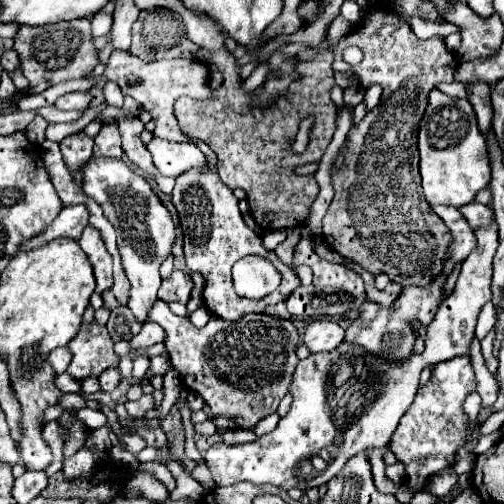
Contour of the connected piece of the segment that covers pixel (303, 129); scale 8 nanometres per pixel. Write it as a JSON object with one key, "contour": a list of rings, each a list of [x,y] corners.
{"contour":[[[303,120],[303,124],[299,126],[299,132],[297,132],[297,138],[293,142],[293,150],[295,152],[303,152],[307,142],[309,142],[309,130],[311,130],[311,120]]]}

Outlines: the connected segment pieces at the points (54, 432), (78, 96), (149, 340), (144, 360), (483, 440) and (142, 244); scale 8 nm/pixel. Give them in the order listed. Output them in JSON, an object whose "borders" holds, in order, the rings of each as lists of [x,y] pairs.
{"borders":[[[[53,420],[44,426],[42,434],[53,454],[52,463],[46,469],[44,469],[44,473],[48,477],[51,477],[62,469],[60,466],[64,460],[62,448],[65,431],[63,428],[61,428],[61,426],[59,426],[57,420]]],[[[71,92],[61,96],[53,106],[57,110],[85,110],[89,106],[91,96],[87,92]]],[[[145,322],[141,332],[131,340],[131,346],[133,348],[139,348],[139,346],[151,346],[155,342],[163,342],[165,340],[165,330],[155,324],[155,322]]],[[[139,356],[139,358],[135,358],[135,360],[133,360],[133,372],[131,372],[133,380],[139,382],[139,380],[145,376],[147,368],[149,368],[149,358],[147,358],[147,356]]],[[[493,432],[493,434],[489,434],[489,436],[481,436],[479,442],[477,442],[477,446],[475,446],[475,454],[481,454],[481,452],[489,450],[497,440],[499,440],[499,434],[497,434],[497,432]]],[[[93,158],[87,162],[83,172],[83,192],[103,208],[105,218],[117,228],[117,248],[123,260],[123,270],[131,282],[129,308],[143,324],[147,320],[147,310],[157,300],[157,290],[161,286],[159,266],[171,254],[177,238],[173,218],[159,196],[153,192],[147,178],[133,172],[123,160]]]]}

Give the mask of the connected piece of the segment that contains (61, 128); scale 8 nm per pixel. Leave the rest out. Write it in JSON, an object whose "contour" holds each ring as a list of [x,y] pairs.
{"contour":[[[104,101],[97,106],[97,108],[87,108],[82,117],[76,121],[67,123],[50,123],[45,133],[46,140],[60,143],[66,136],[84,130],[84,128],[107,106],[107,102]]]}

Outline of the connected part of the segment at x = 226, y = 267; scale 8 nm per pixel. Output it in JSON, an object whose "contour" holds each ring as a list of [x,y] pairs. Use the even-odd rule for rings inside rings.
{"contour":[[[209,168],[205,172],[189,170],[189,172],[181,174],[177,178],[177,184],[175,184],[175,190],[173,190],[173,204],[179,212],[181,226],[183,226],[183,236],[185,236],[183,246],[185,246],[187,268],[191,272],[201,272],[205,276],[207,284],[205,284],[205,290],[203,290],[203,300],[205,300],[211,314],[221,316],[225,320],[237,320],[239,316],[249,314],[249,312],[263,312],[267,304],[277,304],[277,302],[285,300],[301,284],[299,276],[287,264],[283,264],[273,250],[267,250],[263,246],[261,236],[257,232],[253,232],[243,222],[243,216],[241,216],[239,206],[237,206],[239,200],[219,180],[219,176],[215,172],[211,172]],[[249,254],[259,254],[259,256],[267,258],[283,276],[277,292],[271,292],[269,296],[265,296],[261,300],[241,298],[233,290],[231,268],[239,258],[249,256]]]}

